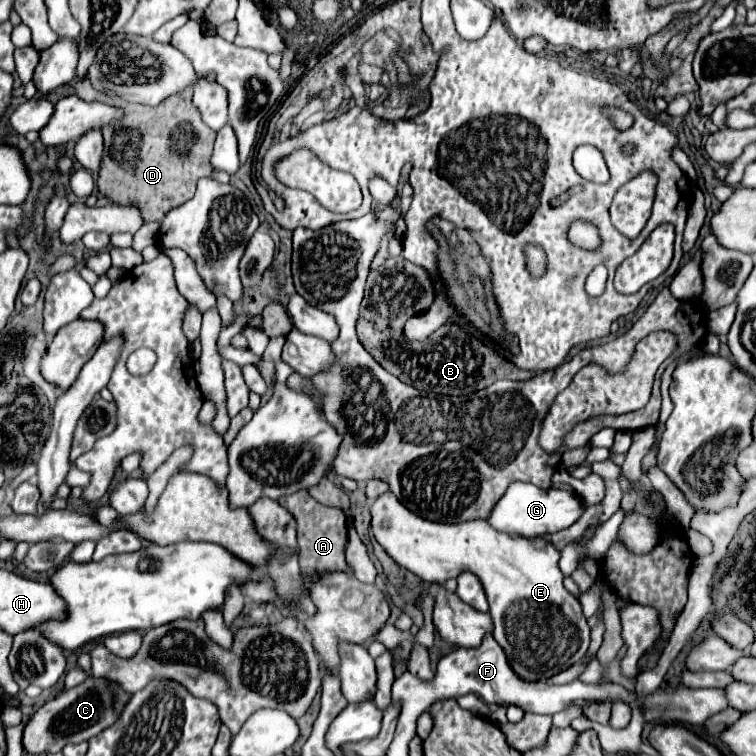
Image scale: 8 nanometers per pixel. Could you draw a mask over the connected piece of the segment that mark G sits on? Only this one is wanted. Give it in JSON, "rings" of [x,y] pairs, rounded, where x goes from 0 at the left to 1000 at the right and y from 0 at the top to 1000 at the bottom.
{"rings":[[[677,639],[667,657],[651,673],[646,692],[664,705],[688,705],[696,710],[735,705],[759,694],[772,679],[770,660],[757,647],[714,647],[704,639]]]}

